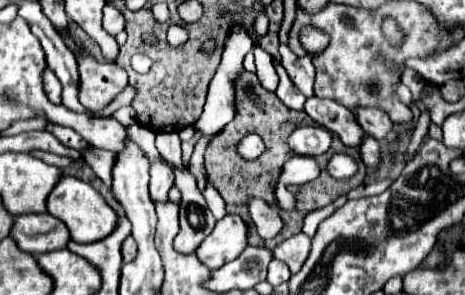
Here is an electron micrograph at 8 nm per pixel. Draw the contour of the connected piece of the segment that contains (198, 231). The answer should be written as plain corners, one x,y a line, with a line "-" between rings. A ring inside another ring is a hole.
172,167
176,173
176,185
182,193
180,201
180,233
174,239
174,251
194,253
198,245
210,235
216,225
214,215
210,213
200,189
196,187
194,177
188,171

